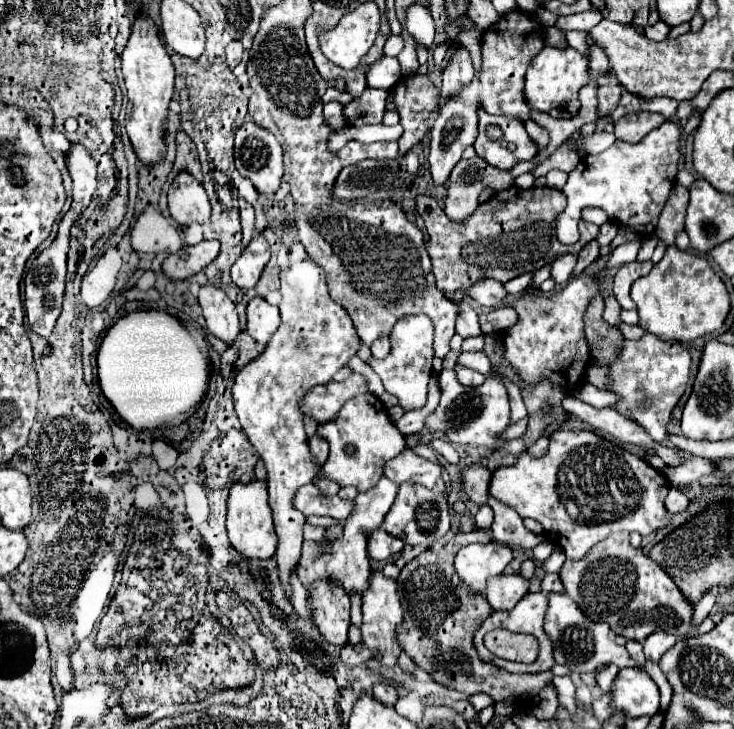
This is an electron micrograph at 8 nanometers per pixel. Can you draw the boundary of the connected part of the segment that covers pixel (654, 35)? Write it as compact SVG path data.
M658 20L654 26L646 26L644 28L646 36L652 38L652 40L664 40L666 34L668 34L668 30L670 30L670 26L666 22L662 22L662 20Z

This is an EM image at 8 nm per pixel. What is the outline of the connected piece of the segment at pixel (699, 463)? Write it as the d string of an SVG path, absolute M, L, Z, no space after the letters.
M696 456L696 458L688 460L682 466L676 466L676 468L674 466L666 466L662 472L664 472L664 476L668 478L668 482L672 486L686 486L686 484L698 480L704 474L716 474L716 468L710 464L708 458Z

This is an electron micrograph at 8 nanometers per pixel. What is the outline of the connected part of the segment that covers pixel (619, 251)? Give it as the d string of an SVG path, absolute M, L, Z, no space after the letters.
M626 242L626 244L618 246L618 248L612 252L610 260L606 262L606 266L604 266L604 270L602 270L600 274L604 274L608 268L618 268L618 266L622 266L622 264L626 264L626 262L636 260L638 248L640 248L640 242Z

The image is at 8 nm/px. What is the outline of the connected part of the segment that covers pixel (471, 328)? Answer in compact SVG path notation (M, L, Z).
M458 300L458 318L456 318L456 332L466 338L466 336L478 336L480 326L478 326L478 314L466 300Z

